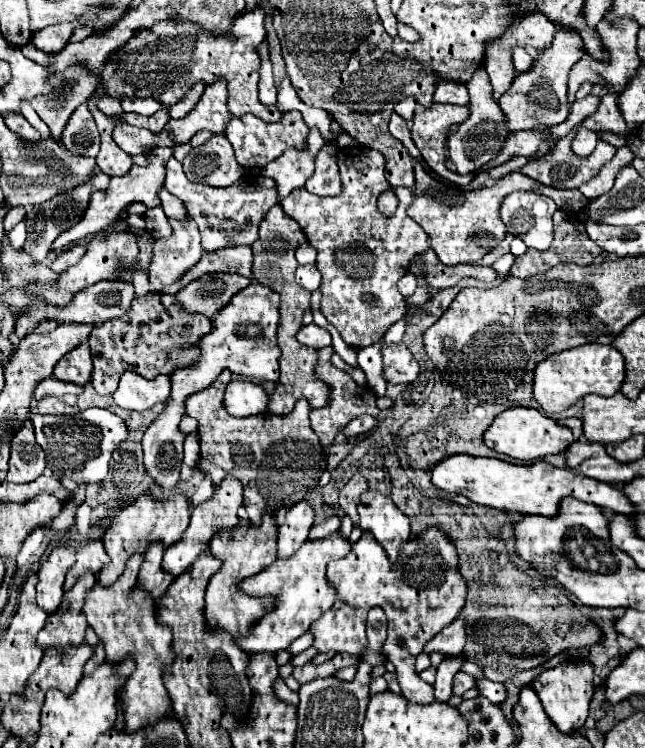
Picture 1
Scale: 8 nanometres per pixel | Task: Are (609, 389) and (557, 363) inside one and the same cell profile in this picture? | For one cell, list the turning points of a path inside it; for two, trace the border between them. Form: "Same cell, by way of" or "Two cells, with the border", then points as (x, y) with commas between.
Same cell, by way of (596, 376), (580, 374)

